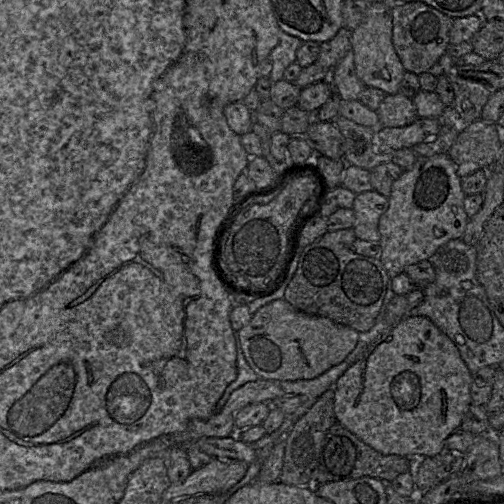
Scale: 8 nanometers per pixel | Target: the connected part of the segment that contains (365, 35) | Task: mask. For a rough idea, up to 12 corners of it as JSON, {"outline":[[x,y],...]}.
{"outline":[[368,3],[351,31],[365,87],[399,93],[406,72],[392,43],[392,3]]}

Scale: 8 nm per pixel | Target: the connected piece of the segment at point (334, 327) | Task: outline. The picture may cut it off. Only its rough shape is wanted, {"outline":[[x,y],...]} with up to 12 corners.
{"outline":[[282,298],[238,331],[259,379],[313,379],[359,334]]}

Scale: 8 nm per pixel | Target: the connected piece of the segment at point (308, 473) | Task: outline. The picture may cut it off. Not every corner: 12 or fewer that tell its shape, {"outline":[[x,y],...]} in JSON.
{"outline":[[329,388],[285,440],[279,481],[307,486],[328,429],[336,423]]}

